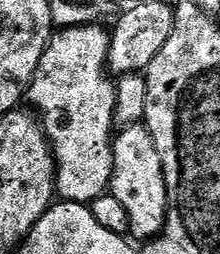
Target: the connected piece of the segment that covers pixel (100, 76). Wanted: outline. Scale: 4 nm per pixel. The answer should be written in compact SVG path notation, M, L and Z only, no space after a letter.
M93 24L90 26L70 26L67 28L60 28L53 33L52 38L48 42L48 47L46 48L46 52L42 52L42 64L38 64L38 72L34 72L34 80L30 84L30 88L28 89L26 98L30 103L32 101L31 109L35 111L38 115L41 126L44 127L44 134L48 137L48 143L52 145L52 154L56 158L56 192L57 195L63 201L66 202L82 202L85 204L91 204L93 200L95 200L98 196L102 196L103 194L109 193L111 184L112 184L112 169L114 168L114 156L112 155L112 139L114 137L114 127L116 126L116 84L113 78L113 75L110 73L108 68L108 53L110 52L110 44L112 43L109 31L107 29L103 30L103 25Z

